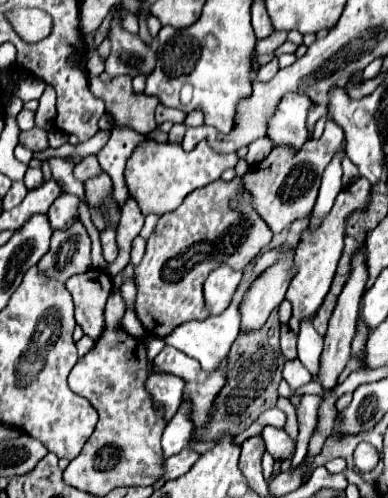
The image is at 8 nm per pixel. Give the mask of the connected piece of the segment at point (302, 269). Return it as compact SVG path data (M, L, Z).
M358 178L354 184L350 184L348 188L344 188L338 194L332 210L328 212L328 216L324 218L320 228L312 230L312 232L302 232L302 240L300 240L300 244L296 248L296 254L294 254L296 274L292 276L288 292L286 292L286 298L294 306L290 322L288 322L290 330L294 330L294 334L300 332L300 322L302 320L312 320L312 316L316 316L320 304L324 302L324 298L326 298L326 294L330 290L336 266L338 266L338 258L340 258L342 248L344 248L344 220L356 208L364 208L366 206L368 192L370 192L370 182L364 180L364 178Z

